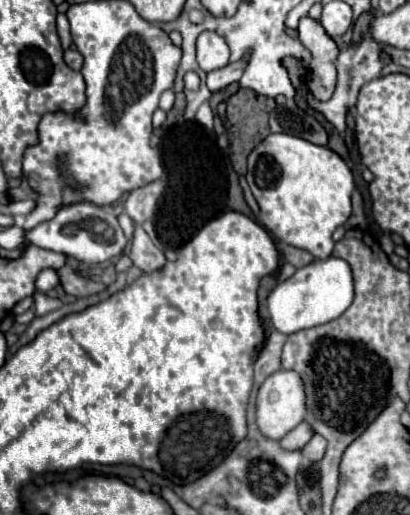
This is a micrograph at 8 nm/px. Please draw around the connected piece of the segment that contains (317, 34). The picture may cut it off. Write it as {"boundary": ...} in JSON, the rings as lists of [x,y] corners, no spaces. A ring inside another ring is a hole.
{"boundary":[[[304,17],[298,27],[300,43],[312,53],[306,75],[306,87],[318,101],[328,101],[336,89],[336,59],[340,49],[336,41],[310,17]]]}

